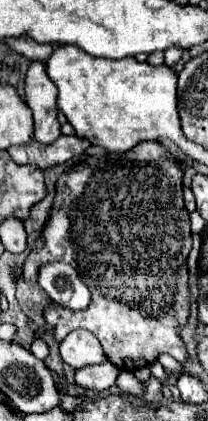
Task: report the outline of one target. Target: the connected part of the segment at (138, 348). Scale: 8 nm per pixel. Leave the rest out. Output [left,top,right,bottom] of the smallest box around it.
[23,142,191,372]

